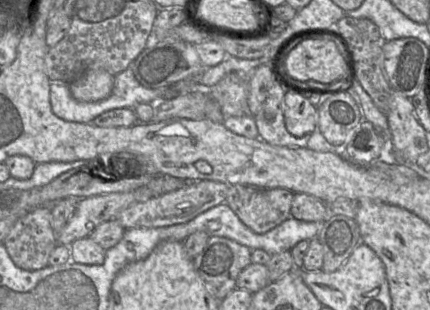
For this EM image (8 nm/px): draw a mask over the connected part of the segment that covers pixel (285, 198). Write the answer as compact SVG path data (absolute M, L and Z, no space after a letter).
M228 186L226 203L254 233L264 234L291 217L295 193L288 189Z

